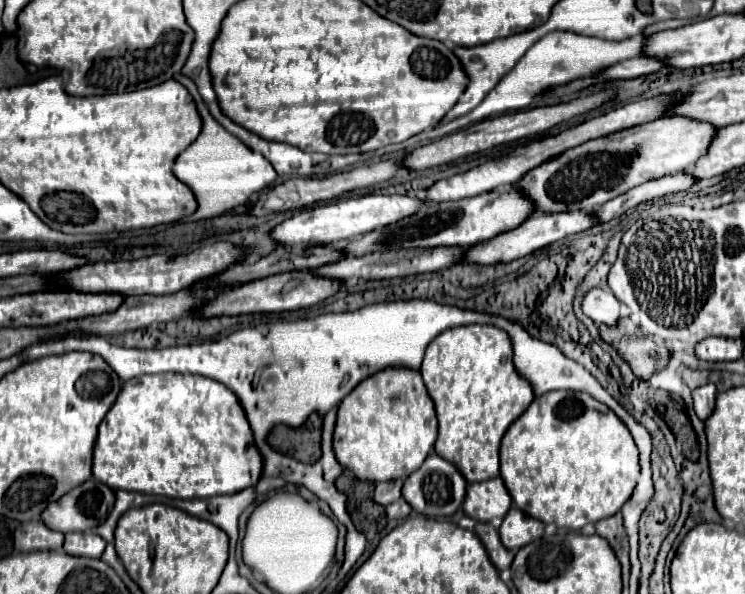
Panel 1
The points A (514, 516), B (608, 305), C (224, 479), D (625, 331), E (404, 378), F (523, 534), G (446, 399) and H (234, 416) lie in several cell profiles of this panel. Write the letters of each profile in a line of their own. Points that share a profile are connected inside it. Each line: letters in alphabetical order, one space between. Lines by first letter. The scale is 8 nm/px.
A F
B
C H
D
E
G

